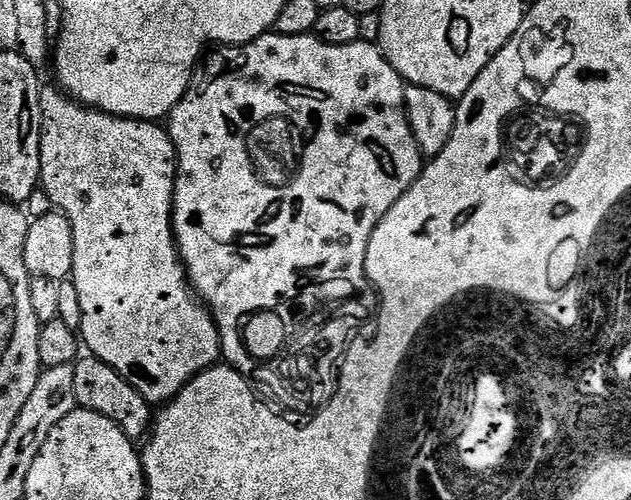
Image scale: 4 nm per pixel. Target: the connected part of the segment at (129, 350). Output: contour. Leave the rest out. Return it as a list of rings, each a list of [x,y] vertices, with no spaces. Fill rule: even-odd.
[[[43,87],[40,98],[42,111],[42,137],[40,138],[40,170],[42,179],[40,187],[52,198],[55,209],[63,212],[72,226],[74,239],[74,270],[72,279],[76,286],[76,294],[80,298],[80,314],[82,326],[80,340],[88,347],[89,355],[102,360],[112,370],[116,370],[152,406],[165,406],[188,386],[194,378],[204,370],[214,367],[222,360],[222,343],[218,327],[210,314],[210,309],[198,299],[195,291],[186,278],[186,267],[182,265],[182,257],[178,255],[178,246],[174,242],[174,183],[178,177],[178,155],[169,131],[161,123],[152,120],[140,120],[129,116],[113,116],[98,108],[88,108],[77,100],[66,95],[57,87]]]

